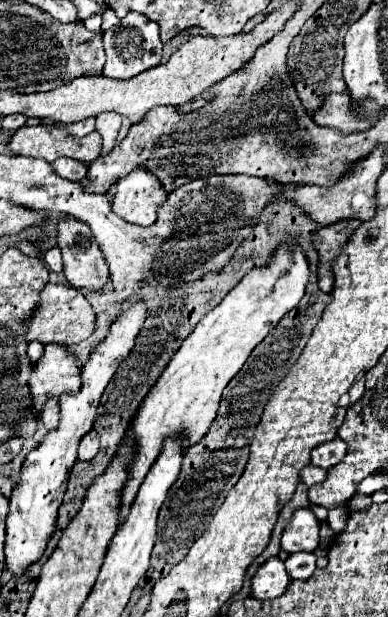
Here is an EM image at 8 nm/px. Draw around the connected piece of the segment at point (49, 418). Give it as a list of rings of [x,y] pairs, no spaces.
[[[57,398],[55,400],[47,400],[45,408],[41,410],[41,420],[43,420],[43,426],[47,430],[53,430],[57,426],[57,420],[59,420],[59,406],[57,406]]]

